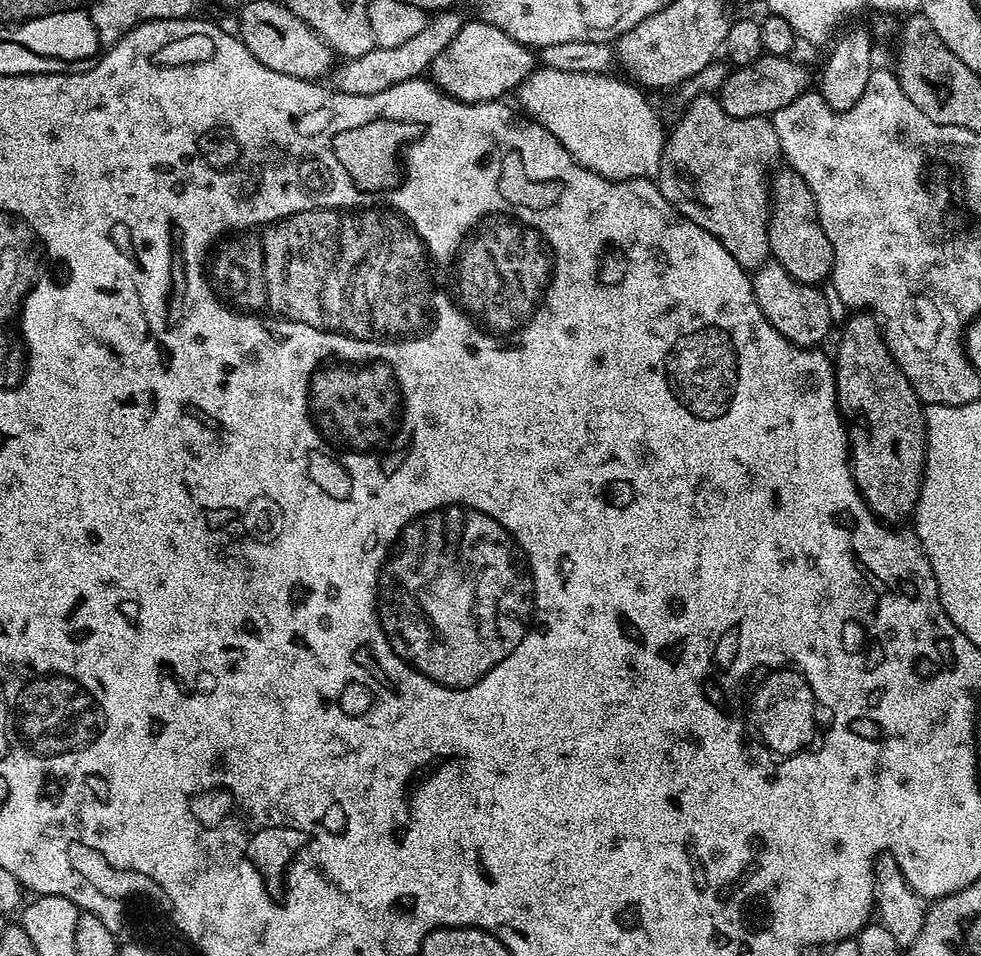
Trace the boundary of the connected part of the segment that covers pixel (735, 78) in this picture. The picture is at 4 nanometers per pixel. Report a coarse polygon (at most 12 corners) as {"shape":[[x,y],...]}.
{"shape":[[787,56],[733,67],[718,91],[734,118],[771,117],[809,91]]}

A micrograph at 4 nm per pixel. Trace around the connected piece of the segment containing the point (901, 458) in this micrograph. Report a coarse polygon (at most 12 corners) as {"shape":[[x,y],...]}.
{"shape":[[860,310],[834,351],[852,477],[876,519],[913,515],[925,405]]}

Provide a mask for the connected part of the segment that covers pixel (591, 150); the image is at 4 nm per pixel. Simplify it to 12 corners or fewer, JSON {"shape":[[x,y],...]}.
{"shape":[[540,66],[519,107],[581,168],[654,178],[666,139],[635,83]]}

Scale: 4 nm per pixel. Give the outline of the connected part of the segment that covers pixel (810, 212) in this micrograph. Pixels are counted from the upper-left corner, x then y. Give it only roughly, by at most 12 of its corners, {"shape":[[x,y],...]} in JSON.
{"shape":[[770,180],[768,250],[800,284],[831,277],[834,250],[810,186]]}

